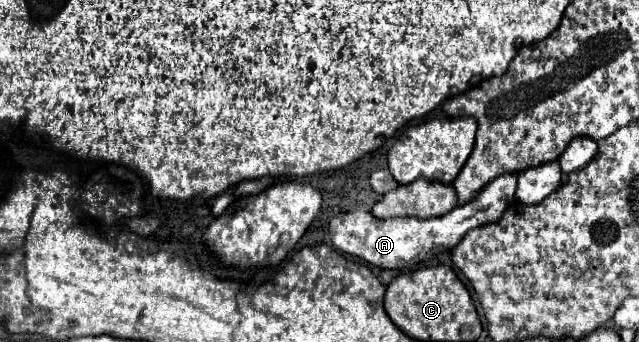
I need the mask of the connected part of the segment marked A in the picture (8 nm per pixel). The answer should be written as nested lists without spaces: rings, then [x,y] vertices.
[[[506,173],[497,176],[487,188],[483,188],[469,204],[457,206],[451,212],[437,218],[373,218],[369,210],[355,208],[351,212],[339,214],[329,222],[329,236],[333,246],[343,252],[357,256],[373,266],[389,270],[411,270],[413,264],[425,262],[445,250],[451,250],[469,230],[479,228],[481,224],[497,222],[505,208],[514,202],[517,187],[517,174]]]

